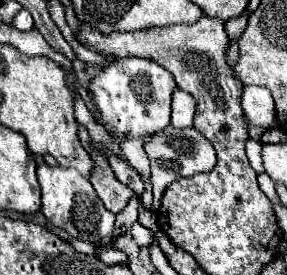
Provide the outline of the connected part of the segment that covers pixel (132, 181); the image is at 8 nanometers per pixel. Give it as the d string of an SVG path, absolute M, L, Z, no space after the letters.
M114 155L110 156L108 161L110 161L110 167L112 168L116 178L131 188L137 196L141 196L145 190L145 186L138 171Z

